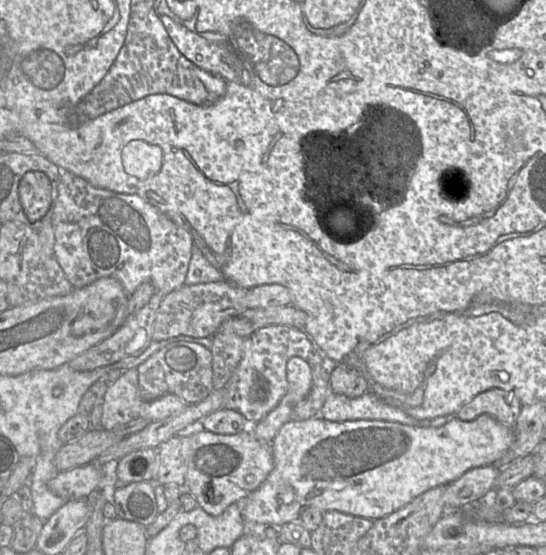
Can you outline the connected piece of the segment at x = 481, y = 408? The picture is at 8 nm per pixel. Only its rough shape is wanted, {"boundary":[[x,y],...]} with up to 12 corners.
{"boundary":[[493,388],[455,413],[462,421],[482,414],[513,429],[522,404]]}

